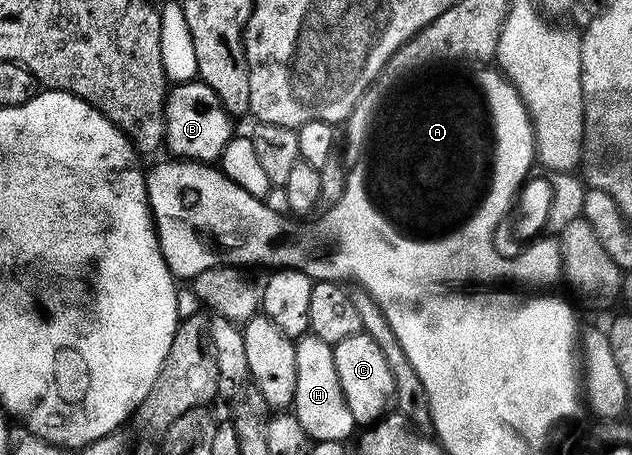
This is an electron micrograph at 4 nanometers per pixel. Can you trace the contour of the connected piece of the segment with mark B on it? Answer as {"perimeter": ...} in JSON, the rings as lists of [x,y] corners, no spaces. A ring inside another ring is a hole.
{"perimeter":[[[199,81],[175,84],[168,92],[168,100],[164,102],[164,147],[172,150],[171,154],[177,159],[215,164],[228,142],[234,137],[232,123],[234,123],[233,116],[229,115],[228,110],[220,104],[214,89]]]}

